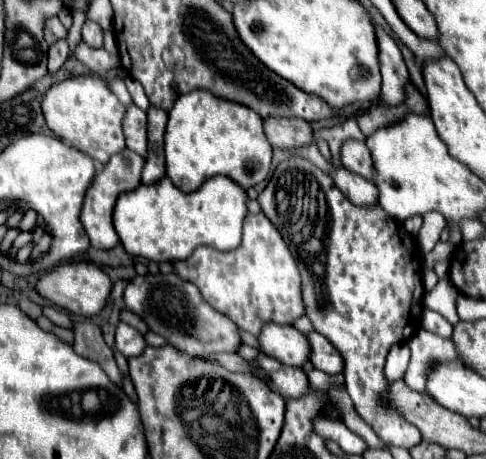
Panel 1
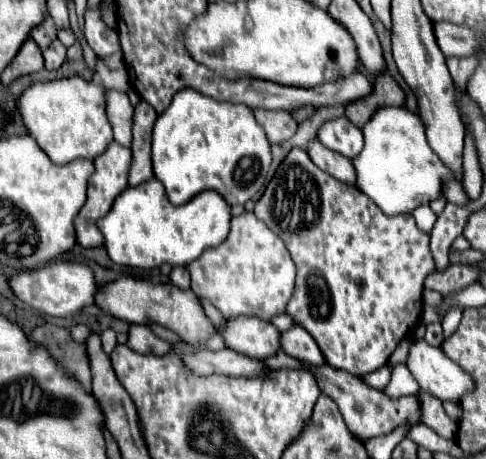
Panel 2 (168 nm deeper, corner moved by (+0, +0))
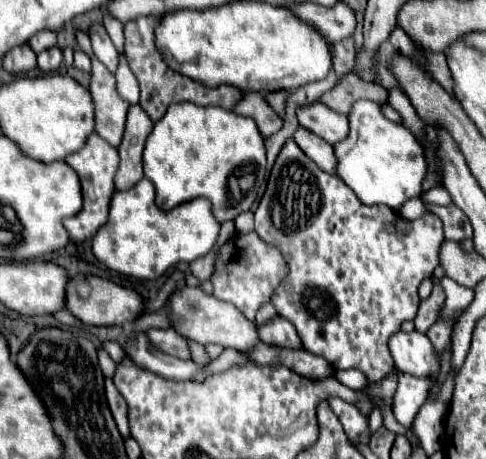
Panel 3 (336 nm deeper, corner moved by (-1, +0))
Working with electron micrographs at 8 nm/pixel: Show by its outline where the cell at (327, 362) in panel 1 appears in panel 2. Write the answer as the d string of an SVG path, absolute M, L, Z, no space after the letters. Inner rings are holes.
M294 325L288 331L280 333L280 349L284 353L288 353L290 357L300 359L300 361L308 361L312 365L324 361L320 349L316 345L316 341L300 325Z

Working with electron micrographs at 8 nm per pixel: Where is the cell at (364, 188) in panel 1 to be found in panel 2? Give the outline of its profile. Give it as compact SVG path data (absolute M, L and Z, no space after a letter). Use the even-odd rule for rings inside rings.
M312 139L308 141L306 153L310 155L310 159L328 175L332 175L334 179L340 179L342 183L356 183L354 175L352 175L352 163L350 159L346 159L344 155L324 147L320 141Z

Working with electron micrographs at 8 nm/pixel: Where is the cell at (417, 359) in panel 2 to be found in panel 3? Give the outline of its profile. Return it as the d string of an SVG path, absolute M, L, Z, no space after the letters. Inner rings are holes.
M395 333L389 341L389 349L393 361L401 373L409 373L413 377L437 377L441 369L439 353L431 347L431 341L425 333Z

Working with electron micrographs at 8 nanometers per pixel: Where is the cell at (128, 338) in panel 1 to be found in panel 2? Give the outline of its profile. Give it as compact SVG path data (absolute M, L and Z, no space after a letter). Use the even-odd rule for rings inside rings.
M130 325L128 347L140 355L168 355L172 353L172 343L156 337L148 325Z

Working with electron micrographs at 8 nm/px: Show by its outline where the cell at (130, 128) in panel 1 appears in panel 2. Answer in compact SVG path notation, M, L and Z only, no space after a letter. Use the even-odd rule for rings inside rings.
M106 89L106 117L112 125L114 141L124 147L132 143L132 111L134 107L130 105L130 99L124 91Z

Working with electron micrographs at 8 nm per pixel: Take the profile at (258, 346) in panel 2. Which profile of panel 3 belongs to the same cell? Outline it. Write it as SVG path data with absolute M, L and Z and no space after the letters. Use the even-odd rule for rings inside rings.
M183 287L171 295L171 321L177 333L201 345L217 343L221 347L233 347L237 351L251 351L257 343L261 343L257 325L253 321L245 319L237 307L215 299L213 295L205 295L199 287Z

